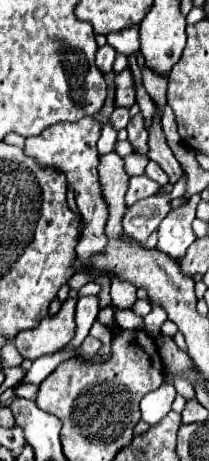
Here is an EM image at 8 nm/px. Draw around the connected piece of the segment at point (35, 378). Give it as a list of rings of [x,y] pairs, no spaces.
[[[65,350],[65,352],[57,352],[51,356],[41,356],[37,360],[33,360],[31,370],[27,372],[27,376],[23,378],[23,382],[31,382],[31,384],[41,384],[61,362],[79,356],[79,350]]]

